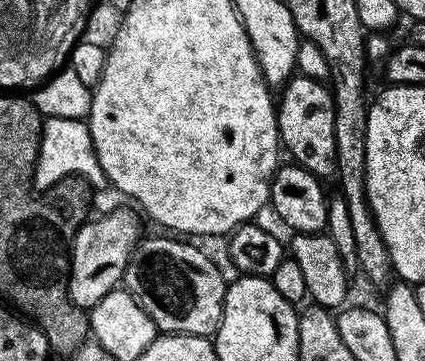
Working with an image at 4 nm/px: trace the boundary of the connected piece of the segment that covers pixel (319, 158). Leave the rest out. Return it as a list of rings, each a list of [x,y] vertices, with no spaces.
[[[294,76],[281,87],[280,94],[282,99],[279,97],[276,102],[278,137],[285,153],[287,150],[297,165],[312,171],[318,179],[333,179],[336,174],[336,116],[331,87],[316,78]]]

